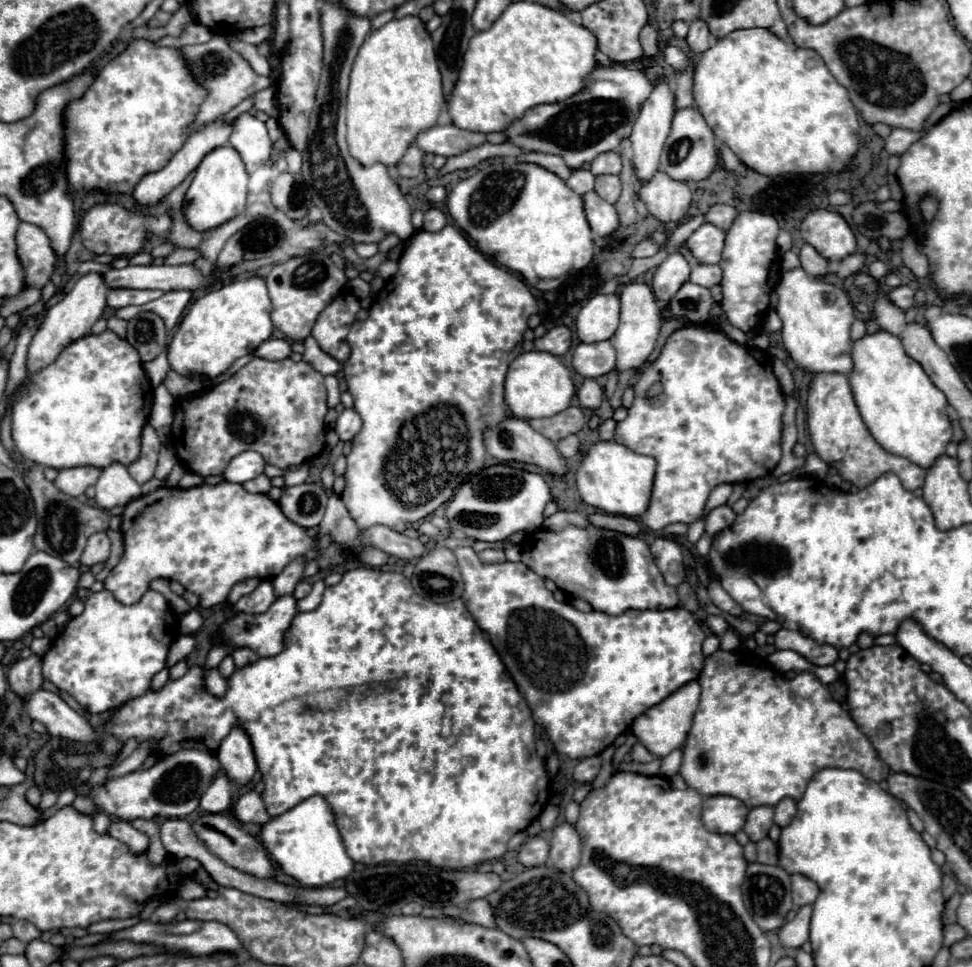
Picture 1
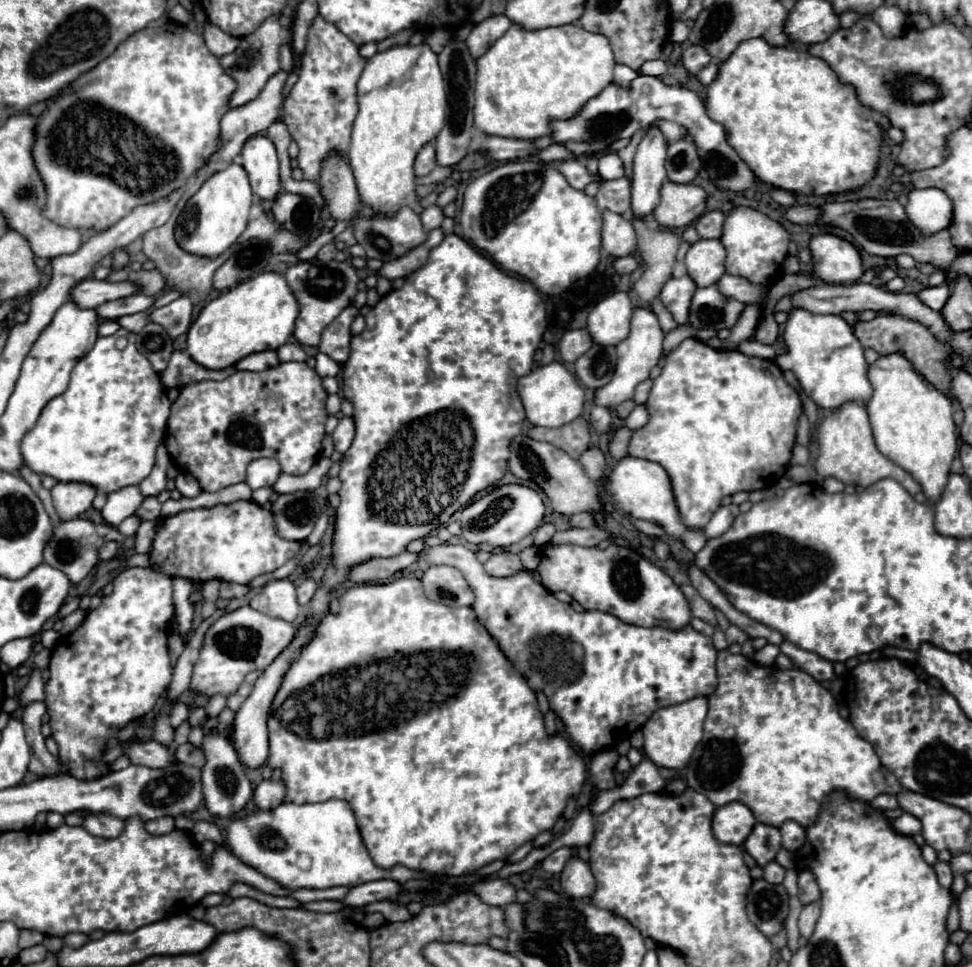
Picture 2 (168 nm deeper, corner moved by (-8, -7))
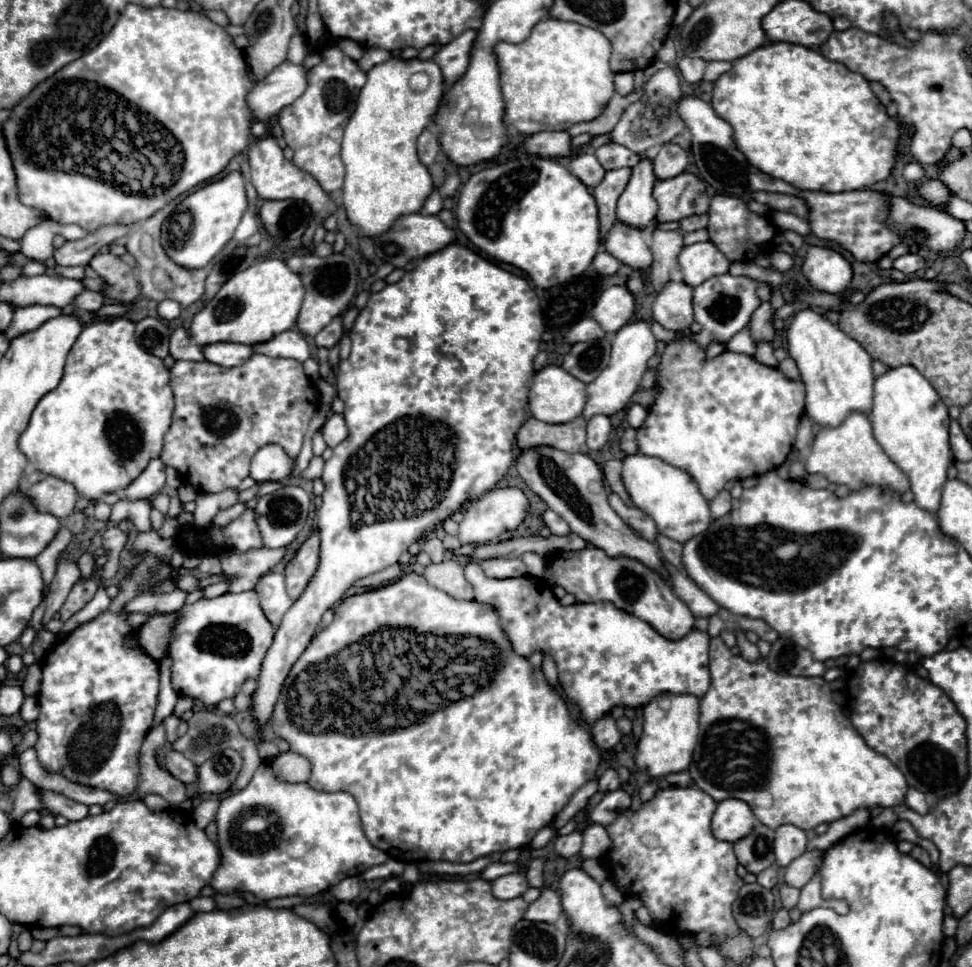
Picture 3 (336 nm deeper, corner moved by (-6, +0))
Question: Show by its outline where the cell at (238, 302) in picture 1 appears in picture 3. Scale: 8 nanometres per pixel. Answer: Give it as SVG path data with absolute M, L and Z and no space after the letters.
M269 258L257 262L243 272L237 272L221 286L217 296L193 318L191 336L199 346L213 342L239 342L253 346L271 340L279 332L295 328L303 296L305 288L299 274L291 272L283 260Z

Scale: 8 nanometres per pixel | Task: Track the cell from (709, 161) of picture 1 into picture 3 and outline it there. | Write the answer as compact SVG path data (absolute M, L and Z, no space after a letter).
M663 144L659 154L653 158L653 172L657 180L667 180L681 174L687 168L687 152L677 144Z

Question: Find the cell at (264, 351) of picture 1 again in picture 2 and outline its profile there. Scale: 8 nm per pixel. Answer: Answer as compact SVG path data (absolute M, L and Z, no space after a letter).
M259 351L241 359L235 367L239 371L265 371L269 367L277 367L277 363L281 363L277 359L277 351Z

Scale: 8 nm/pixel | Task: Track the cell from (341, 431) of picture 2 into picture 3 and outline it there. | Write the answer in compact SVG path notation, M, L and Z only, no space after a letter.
M331 414L323 426L323 438L329 448L335 448L339 442L347 438L347 426L341 414Z

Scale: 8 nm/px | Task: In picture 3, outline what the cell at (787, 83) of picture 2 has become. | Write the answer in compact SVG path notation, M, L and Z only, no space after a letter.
M775 42L757 48L743 60L735 60L733 68L715 82L711 106L719 118L733 126L735 144L751 166L797 188L821 192L861 190L885 180L895 168L901 124L887 114L861 74L827 60L813 48Z

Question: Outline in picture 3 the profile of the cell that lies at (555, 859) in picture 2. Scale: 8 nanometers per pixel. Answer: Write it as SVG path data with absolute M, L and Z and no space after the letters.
M571 832L567 836L555 838L555 852L563 858L575 856L583 846L583 834L581 832Z

